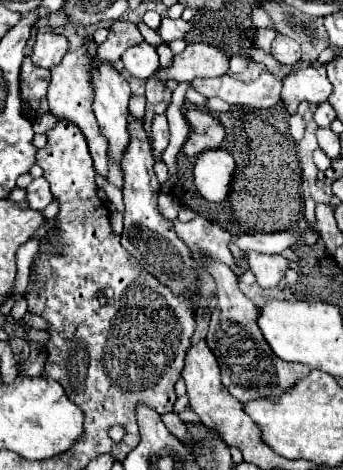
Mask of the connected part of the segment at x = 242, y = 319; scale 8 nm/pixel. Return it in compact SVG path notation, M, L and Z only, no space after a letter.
M193 254L195 266L201 262L209 266L209 272L217 280L217 296L219 304L211 314L211 324L209 324L209 334L207 334L207 346L211 352L217 356L219 368L221 368L221 382L229 390L231 396L235 396L239 402L249 402L257 398L273 398L281 396L283 392L289 392L301 378L305 378L311 368L309 366L297 366L289 362L281 362L269 350L269 344L265 338L261 338L261 330L257 330L257 306L239 290L237 278L233 270L227 264L221 262L207 262L199 254Z

